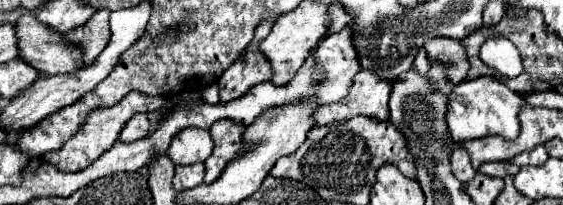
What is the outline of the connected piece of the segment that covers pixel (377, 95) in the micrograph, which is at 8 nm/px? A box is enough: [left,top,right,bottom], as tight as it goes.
[313,70,391,126]

